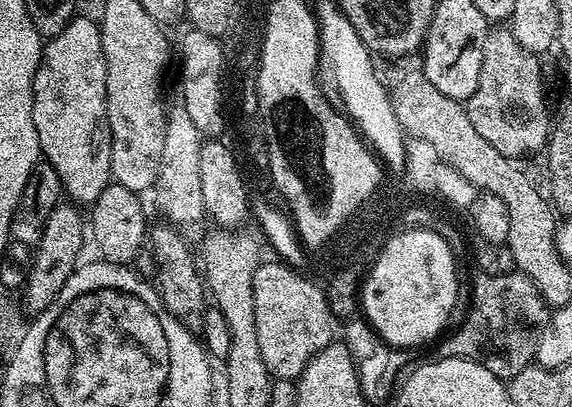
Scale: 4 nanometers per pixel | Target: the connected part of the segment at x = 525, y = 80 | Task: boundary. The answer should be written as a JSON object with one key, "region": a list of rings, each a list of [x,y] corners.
{"region":[[[494,23],[489,26],[485,45],[482,47],[482,66],[478,87],[465,102],[474,131],[486,139],[502,155],[518,159],[522,153],[543,150],[548,144],[550,107],[546,105],[542,67],[539,56],[524,48],[513,35],[511,26]]]}

